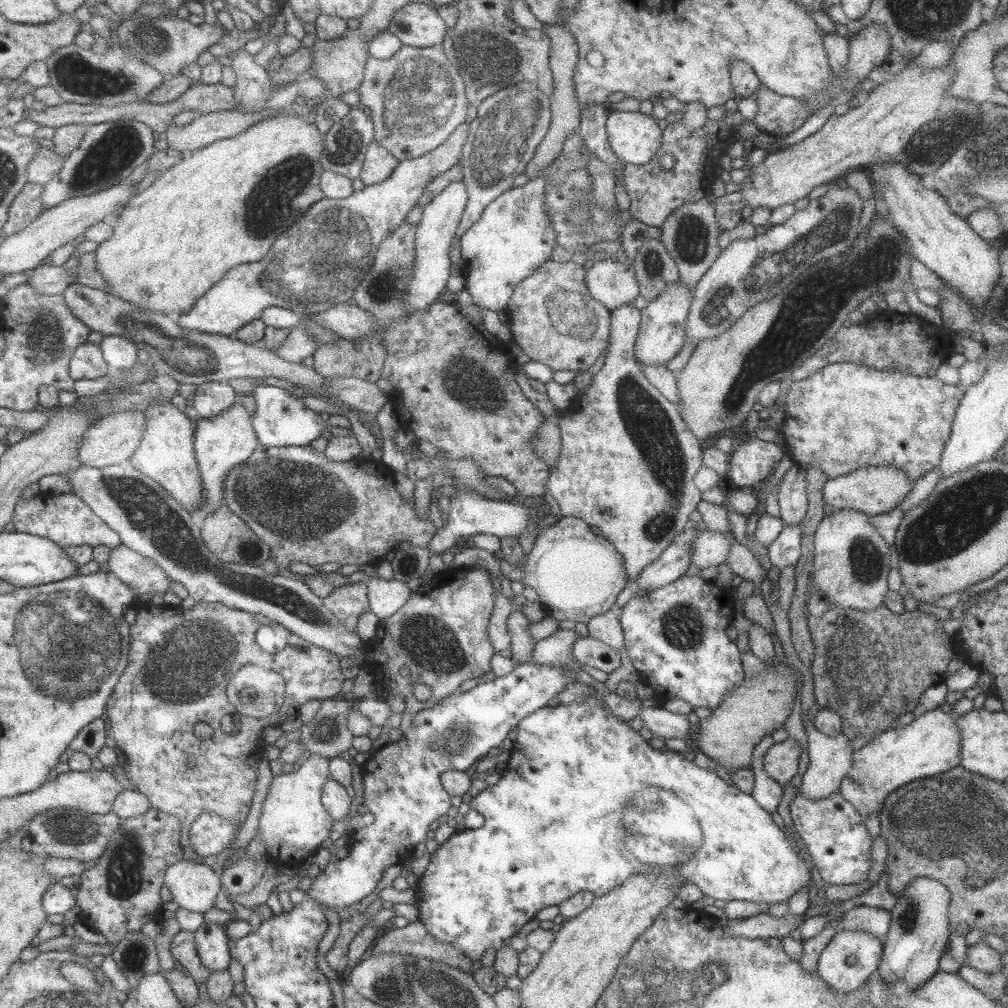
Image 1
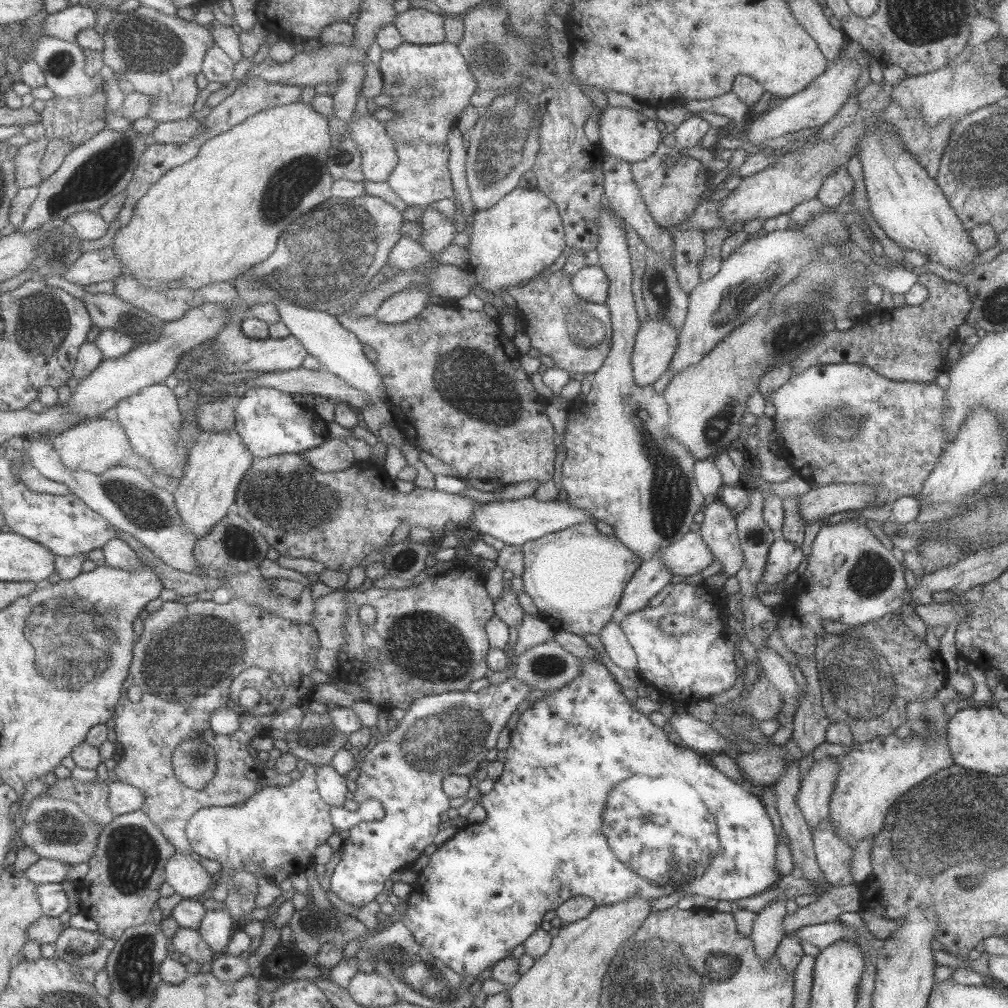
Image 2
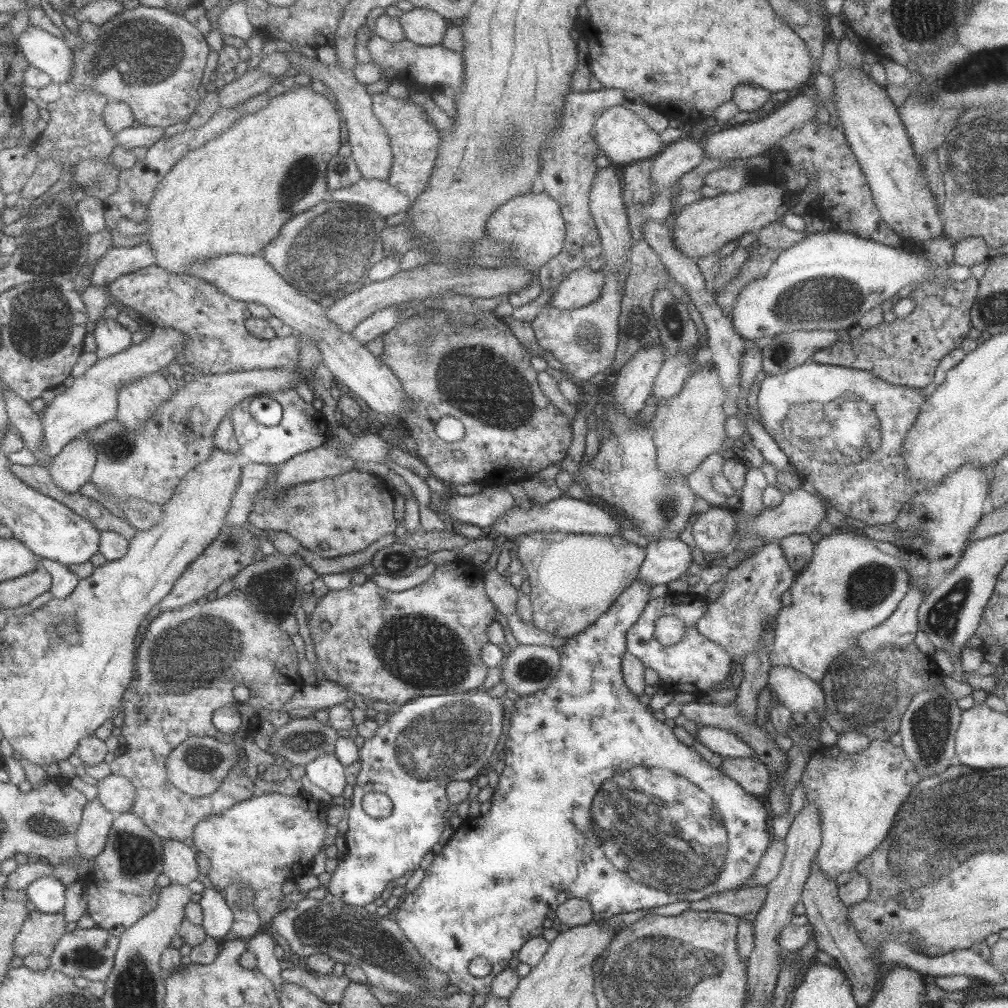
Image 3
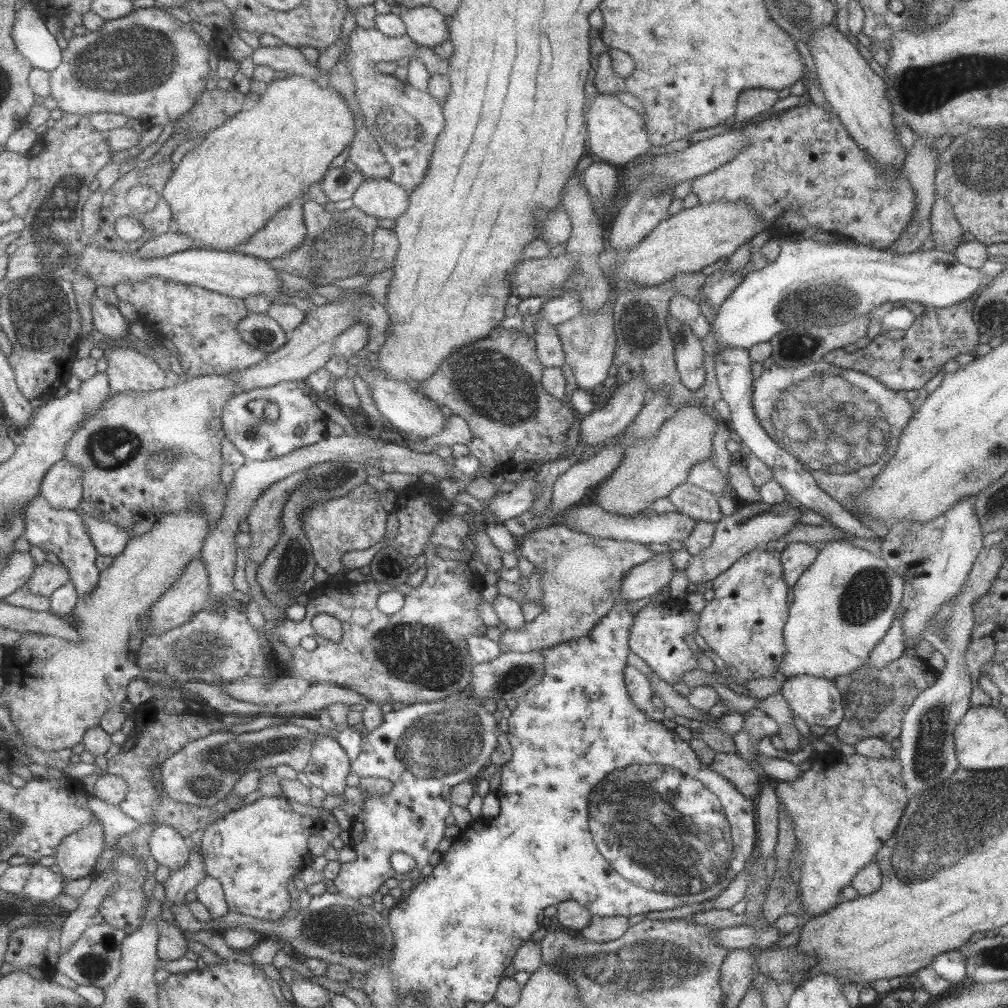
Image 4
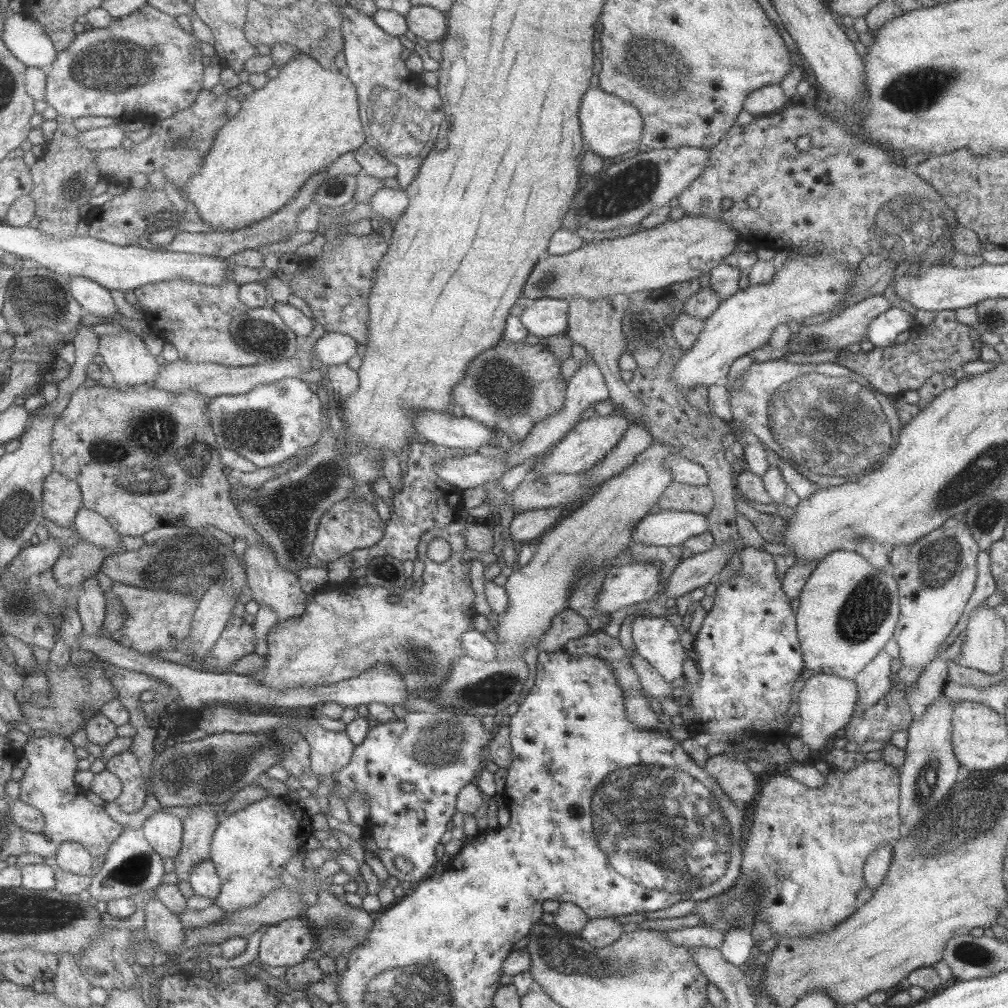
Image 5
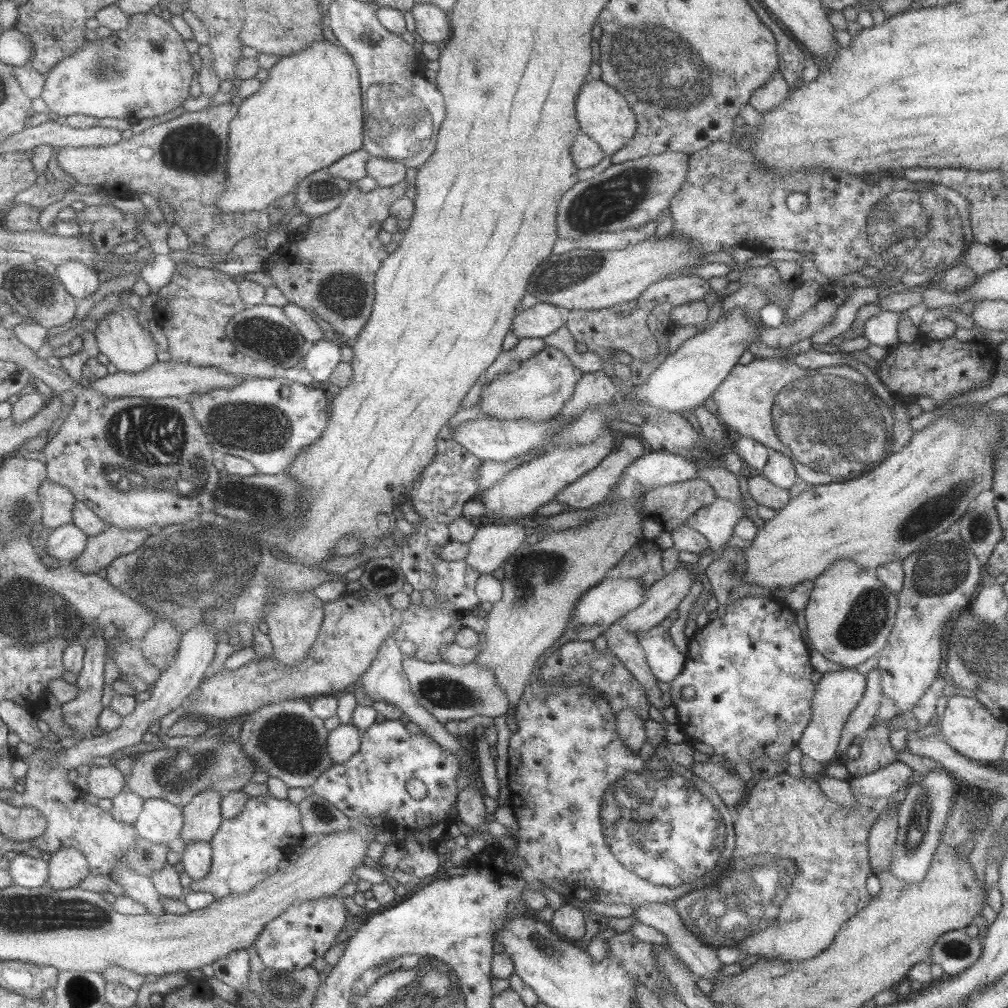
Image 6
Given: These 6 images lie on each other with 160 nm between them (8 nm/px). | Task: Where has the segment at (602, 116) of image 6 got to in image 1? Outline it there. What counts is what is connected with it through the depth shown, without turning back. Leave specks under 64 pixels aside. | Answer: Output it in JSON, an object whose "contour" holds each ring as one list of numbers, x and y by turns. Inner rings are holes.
{"contour":[[610,110,606,118,606,135,611,150,620,162,645,165,656,156,662,141,662,130,655,123,655,118,637,112]]}

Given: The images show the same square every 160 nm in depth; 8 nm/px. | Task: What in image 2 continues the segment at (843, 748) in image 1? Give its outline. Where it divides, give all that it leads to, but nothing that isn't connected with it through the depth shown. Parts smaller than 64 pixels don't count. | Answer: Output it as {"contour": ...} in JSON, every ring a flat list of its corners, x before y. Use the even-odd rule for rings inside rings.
{"contour":[[832,756,816,760,800,781,796,794,800,808,810,830,829,816,829,801,839,765]]}

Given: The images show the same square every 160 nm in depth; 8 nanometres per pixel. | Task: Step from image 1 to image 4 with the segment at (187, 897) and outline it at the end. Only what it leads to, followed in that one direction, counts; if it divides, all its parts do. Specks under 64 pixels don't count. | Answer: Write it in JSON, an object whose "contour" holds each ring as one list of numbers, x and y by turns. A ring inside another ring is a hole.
{"contour":[[169,824,155,825,149,837,149,851,157,865,167,867,169,871,187,865,191,846,177,829]]}

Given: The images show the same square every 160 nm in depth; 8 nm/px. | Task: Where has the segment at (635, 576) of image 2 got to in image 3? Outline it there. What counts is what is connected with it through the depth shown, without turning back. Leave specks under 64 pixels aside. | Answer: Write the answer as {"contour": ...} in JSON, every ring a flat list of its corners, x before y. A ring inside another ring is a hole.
{"contour":[[636,578,635,580,632,580,629,583,629,586,627,586,623,592,619,593,619,596,614,600,614,603,611,604,606,612,603,612,603,614,597,618,597,620,595,620,589,628,582,630,582,632,575,633,574,636,570,636,569,639,565,640,565,644,563,644,563,646,557,648,560,654,560,669,555,675,555,678,543,690,537,690,531,694,519,696,519,698,515,701,513,711,509,718,509,728,507,730,505,741,503,742,503,749,501,753,501,758,504,762,503,770,499,774,497,784,493,787,491,797,488,800,490,802,490,807,489,810,487,810,487,814,485,816,478,815,476,817,467,817,467,819,463,820,455,830,443,838,443,849,439,852,439,854,434,855,430,866,424,871,423,880,421,880,421,883,412,892,405,894,401,898,401,902,399,903,397,912,395,912,395,916,391,917,395,924,399,925,399,928,402,928,403,934,413,943,416,951,420,952,420,955,424,956,429,961,429,964,435,967,435,970,443,972,443,974,447,976,449,984,456,986,462,993,471,994,473,996,474,994,484,994,489,992,493,978,495,978,501,970,505,970,505,968,508,967,509,960,511,960,513,956,516,956,521,945,526,940,529,940,529,938,541,935,543,930,543,926,541,924,543,924,543,920,545,920,547,912,549,912,549,910,554,911,557,909,557,906,565,902,565,900,587,900,592,913,599,919,607,919,615,914,635,912,635,910,647,911,651,908,653,909,659,906,666,906,670,903,680,902,683,900,689,903,699,901,713,894,721,894,721,892,735,890,740,886,747,886,749,879,751,879,751,875,755,873,755,867,757,867,759,859,761,859,761,856,763,856,767,846,770,844,769,840,771,840,771,838,769,838,769,834,767,834,767,810,765,810,765,806,763,805,763,798,758,798,748,792,745,792,734,780,725,776,718,768,713,768,713,766,711,766,708,762,705,762,705,760,703,760,703,758,701,758,699,754,692,749,692,747,688,747,679,742,675,735,673,735,673,732,671,731,672,728,665,725,663,721,655,719,650,709,637,701,637,696,635,696,623,682,620,664,622,652,626,648,625,634,627,634,627,629,632,626,635,620,639,618,641,612,643,612,644,606,650,599,649,591,651,590,651,587,652,586,650,584,647,584,641,579],[482,956,491,962,491,972,489,972,487,976,483,976,483,978,475,978,475,976,471,976,471,974,469,974,467,965,470,960,473,960,473,958]]}

